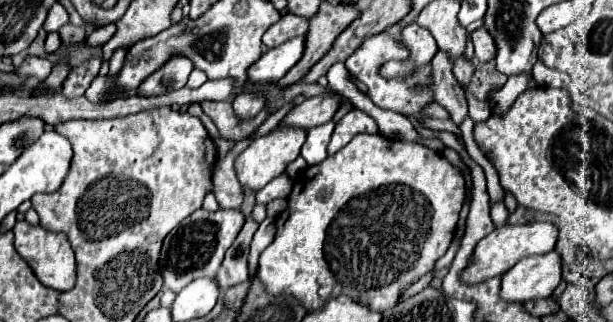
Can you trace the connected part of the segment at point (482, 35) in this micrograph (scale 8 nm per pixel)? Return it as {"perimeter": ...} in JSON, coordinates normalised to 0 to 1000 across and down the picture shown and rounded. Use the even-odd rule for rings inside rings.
{"perimeter":[[[783,81],[780,93],[773,93],[767,106],[770,118],[770,137],[773,137],[773,174],[777,186],[783,193],[793,193],[793,186],[803,186],[806,168],[809,168],[809,143],[806,143],[806,124],[803,112],[793,99],[790,81]]]}

